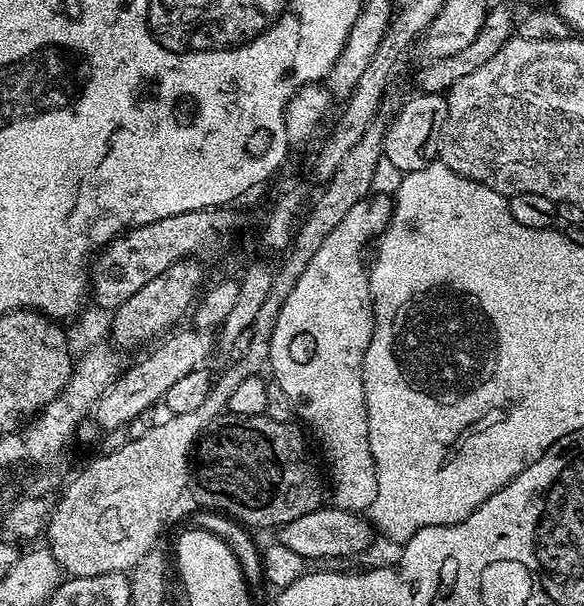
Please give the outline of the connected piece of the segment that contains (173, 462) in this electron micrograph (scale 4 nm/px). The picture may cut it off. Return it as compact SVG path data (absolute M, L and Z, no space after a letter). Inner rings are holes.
M370 126L324 185L325 193L314 202L313 209L304 213L285 261L276 265L271 290L251 329L247 354L236 357L232 361L234 364L223 369L221 377L218 375L214 379L207 402L190 413L170 415L167 420L154 423L141 437L130 439L117 451L98 455L66 486L57 504L55 500L47 521L47 547L59 562L62 573L83 577L128 573L156 547L163 524L188 487L189 462L200 436L228 409L231 394L245 379L260 376L268 369L271 334L275 322L279 322L285 299L291 290L295 290L295 282L299 282L303 270L307 270L307 262L311 262L312 256L319 251L323 238L343 222L347 210L374 191L377 167L383 164L384 136L380 127Z

